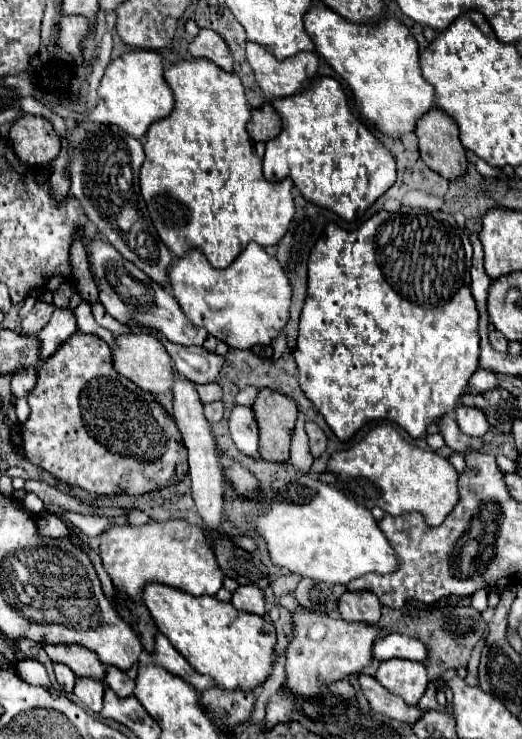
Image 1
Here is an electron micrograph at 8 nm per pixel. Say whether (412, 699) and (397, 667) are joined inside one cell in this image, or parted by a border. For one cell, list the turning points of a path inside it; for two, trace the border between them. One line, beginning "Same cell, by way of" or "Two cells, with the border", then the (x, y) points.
Same cell, by way of (397, 686)

